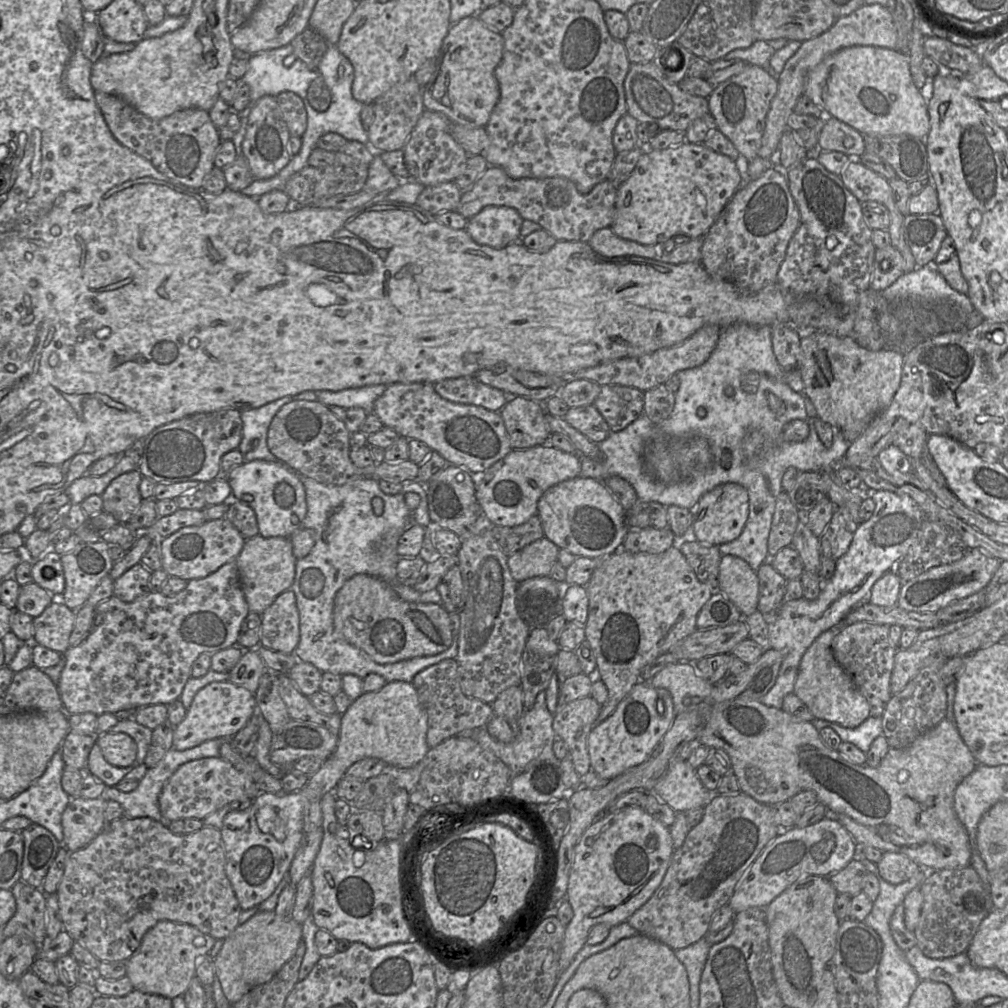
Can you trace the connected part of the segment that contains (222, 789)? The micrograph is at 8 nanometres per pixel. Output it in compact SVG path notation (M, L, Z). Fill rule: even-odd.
M208 757L178 767L163 786L158 800L161 814L171 822L187 818L203 820L235 800L253 800L259 793L250 776L220 757Z

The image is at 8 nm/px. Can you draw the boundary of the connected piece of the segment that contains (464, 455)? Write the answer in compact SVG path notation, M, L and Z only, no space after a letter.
M392 383L386 386L383 394L374 403L373 411L382 423L406 439L417 439L432 451L438 452L448 464L464 468L469 473L484 473L494 463L503 459L511 450L510 439L499 412L482 406L459 404L442 398L432 383Z

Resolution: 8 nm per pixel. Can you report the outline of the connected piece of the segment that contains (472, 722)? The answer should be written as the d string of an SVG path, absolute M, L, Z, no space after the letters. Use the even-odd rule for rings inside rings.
M444 659L417 673L412 681L428 718L427 744L437 746L449 737L467 729L483 728L494 713L491 704L463 694L459 684L458 665L455 659Z

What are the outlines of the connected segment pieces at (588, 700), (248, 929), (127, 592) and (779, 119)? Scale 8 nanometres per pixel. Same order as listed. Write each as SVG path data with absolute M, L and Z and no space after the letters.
M591 696L580 698L569 703L560 704L558 697L558 708L553 715L552 728L556 737L563 740L567 746L568 754L573 762L575 771L582 777L591 770L590 759L587 750L587 738L596 725L601 705Z
M274 911L258 912L245 923L239 924L235 930L224 939L223 946L214 958L215 974L219 979L222 991L227 1000L234 1004L255 986L270 981L282 966L295 954L302 940L302 924L292 918L282 918Z
M138 563L114 580L113 595L121 601L132 602L150 592L150 577L151 572Z
M864 4L847 16L836 19L834 24L821 35L803 41L796 53L785 63L782 72L777 76L778 89L773 97L766 116L762 135L762 145L752 160L743 162L742 185L760 177L776 161L779 144L783 133L788 129L787 119L793 112L798 98L804 94L807 74L828 55L852 46L878 46L898 51L898 35L887 7L880 4Z

